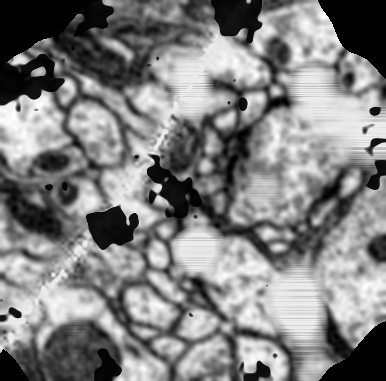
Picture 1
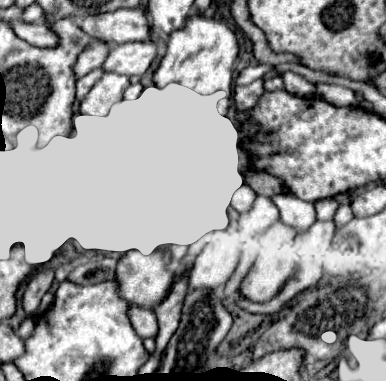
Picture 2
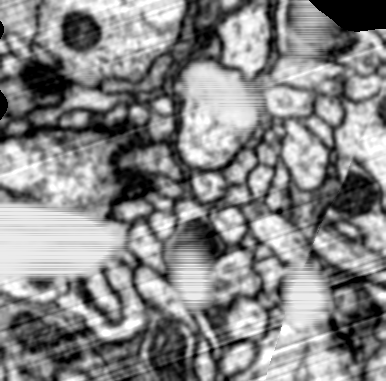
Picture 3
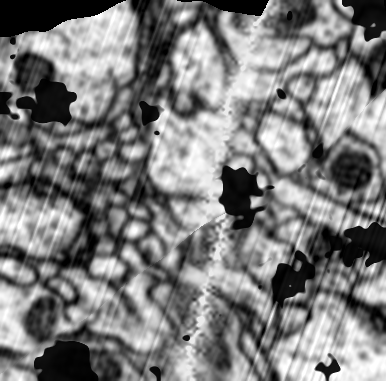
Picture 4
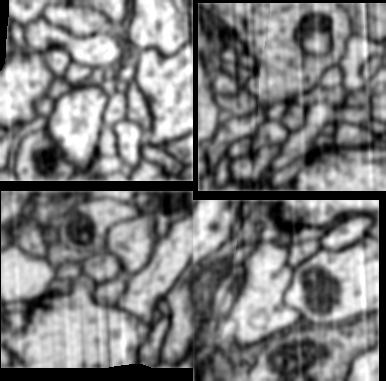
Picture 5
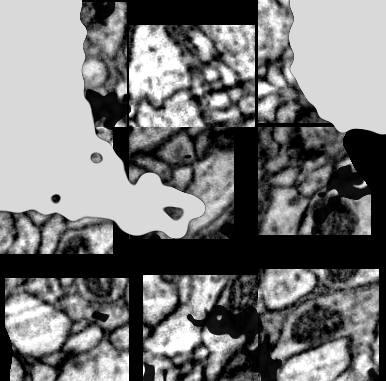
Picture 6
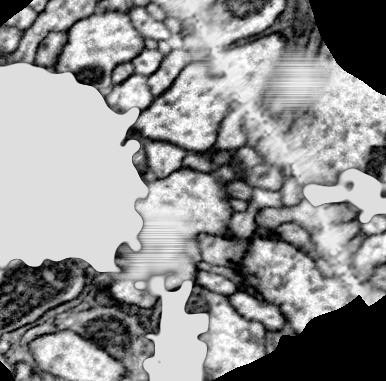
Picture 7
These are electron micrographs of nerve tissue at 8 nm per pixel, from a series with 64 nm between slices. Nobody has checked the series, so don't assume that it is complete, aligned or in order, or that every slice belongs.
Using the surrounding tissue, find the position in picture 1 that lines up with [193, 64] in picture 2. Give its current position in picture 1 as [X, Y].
[240, 288]

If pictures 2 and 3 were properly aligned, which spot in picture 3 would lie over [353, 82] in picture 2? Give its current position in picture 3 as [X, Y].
[57, 104]

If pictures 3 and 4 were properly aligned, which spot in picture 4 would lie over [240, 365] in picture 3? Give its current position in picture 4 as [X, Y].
[283, 331]

